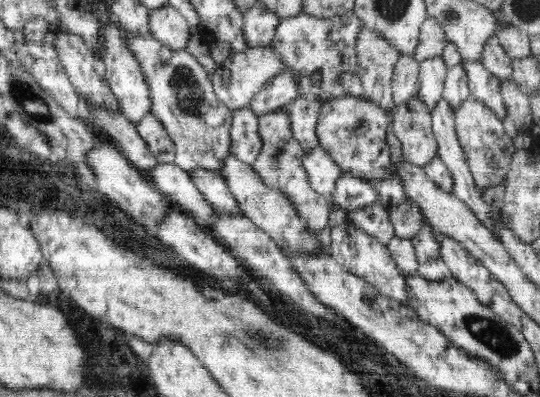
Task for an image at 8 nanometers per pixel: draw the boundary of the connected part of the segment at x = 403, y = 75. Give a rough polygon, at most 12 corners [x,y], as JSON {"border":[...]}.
{"border":[[400,54],[392,76],[396,106],[416,96],[419,63]]}

